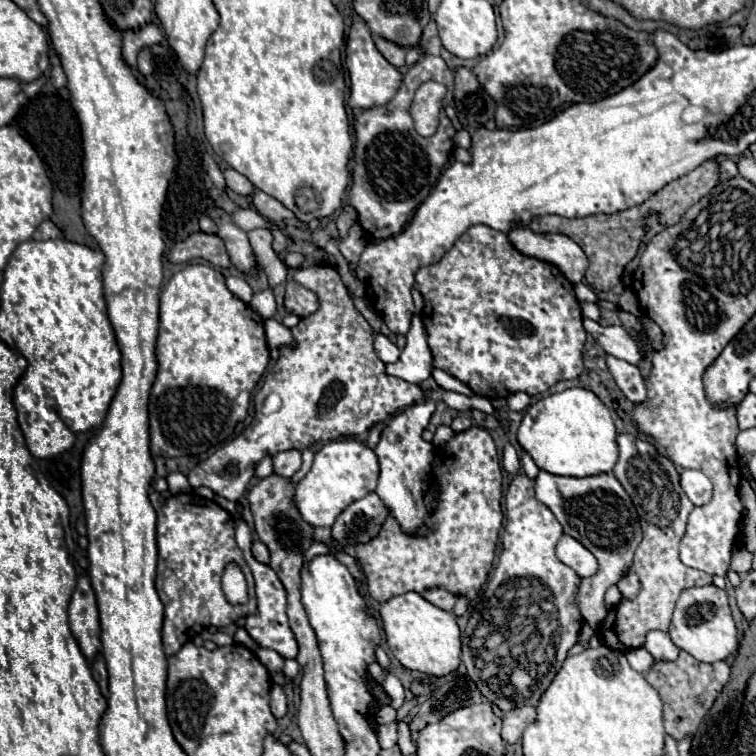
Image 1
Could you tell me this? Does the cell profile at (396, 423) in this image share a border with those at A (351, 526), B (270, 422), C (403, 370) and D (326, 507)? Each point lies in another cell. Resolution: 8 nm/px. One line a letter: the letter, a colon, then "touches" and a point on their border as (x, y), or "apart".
A: touches (383, 502)
B: touches (404, 407)
C: apart
D: touches (379, 470)

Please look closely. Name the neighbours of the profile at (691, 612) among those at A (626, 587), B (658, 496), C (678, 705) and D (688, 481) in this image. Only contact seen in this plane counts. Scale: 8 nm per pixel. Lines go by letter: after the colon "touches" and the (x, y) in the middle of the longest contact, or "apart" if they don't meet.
A: apart
B: touches (678, 598)
C: touches (702, 661)
D: apart

